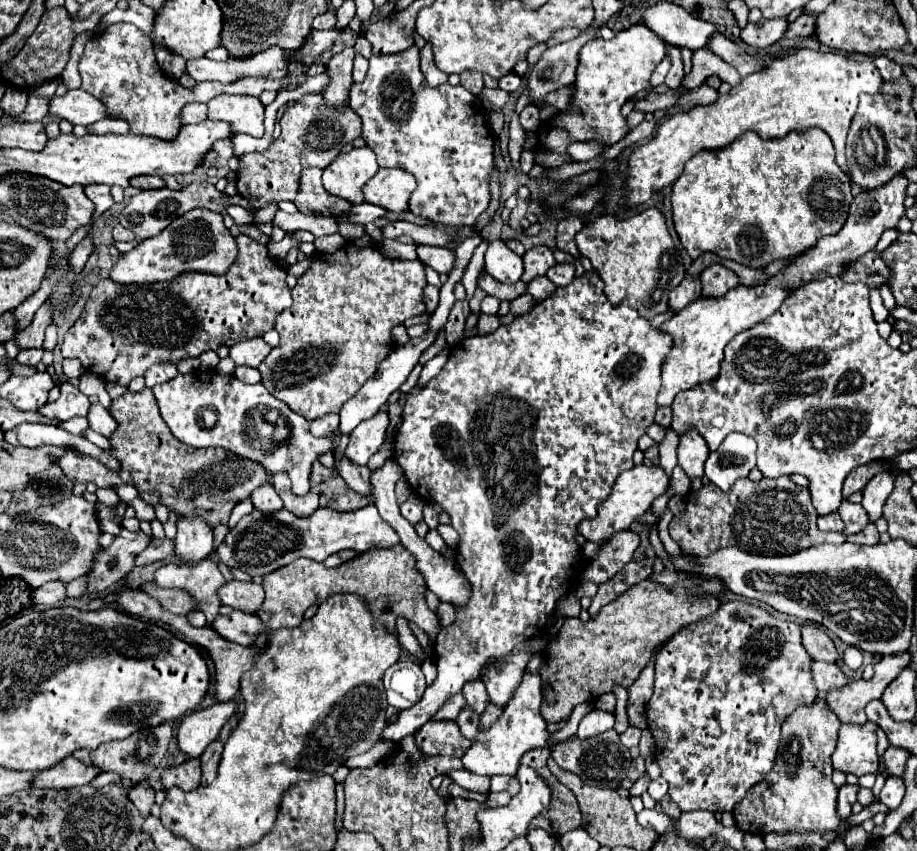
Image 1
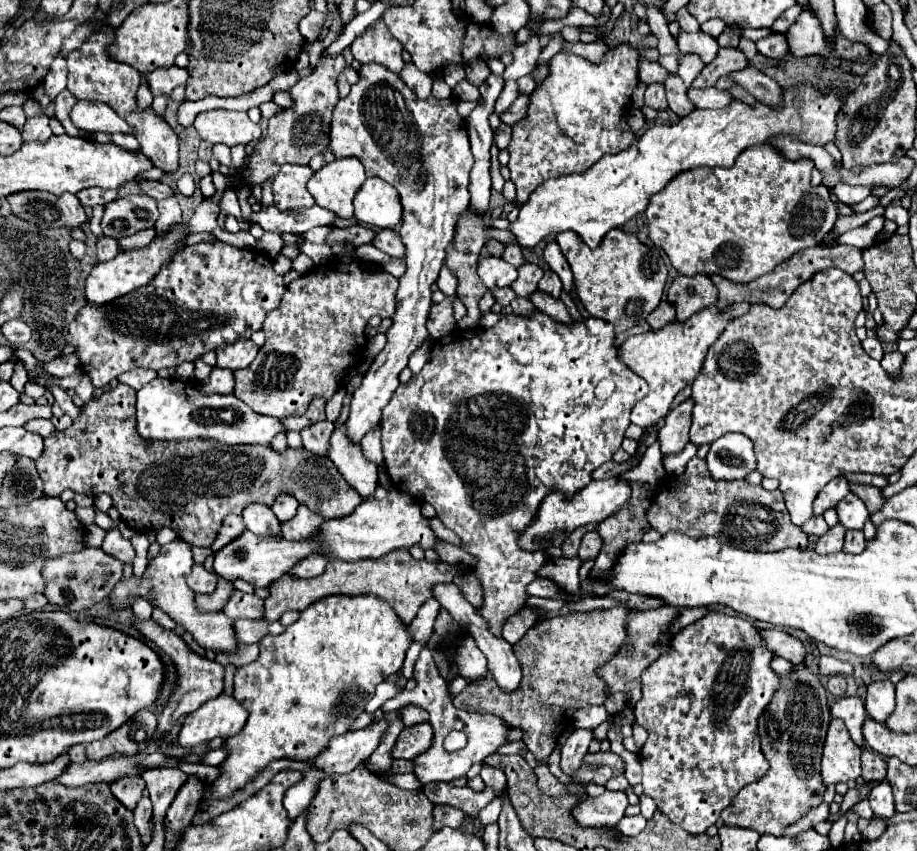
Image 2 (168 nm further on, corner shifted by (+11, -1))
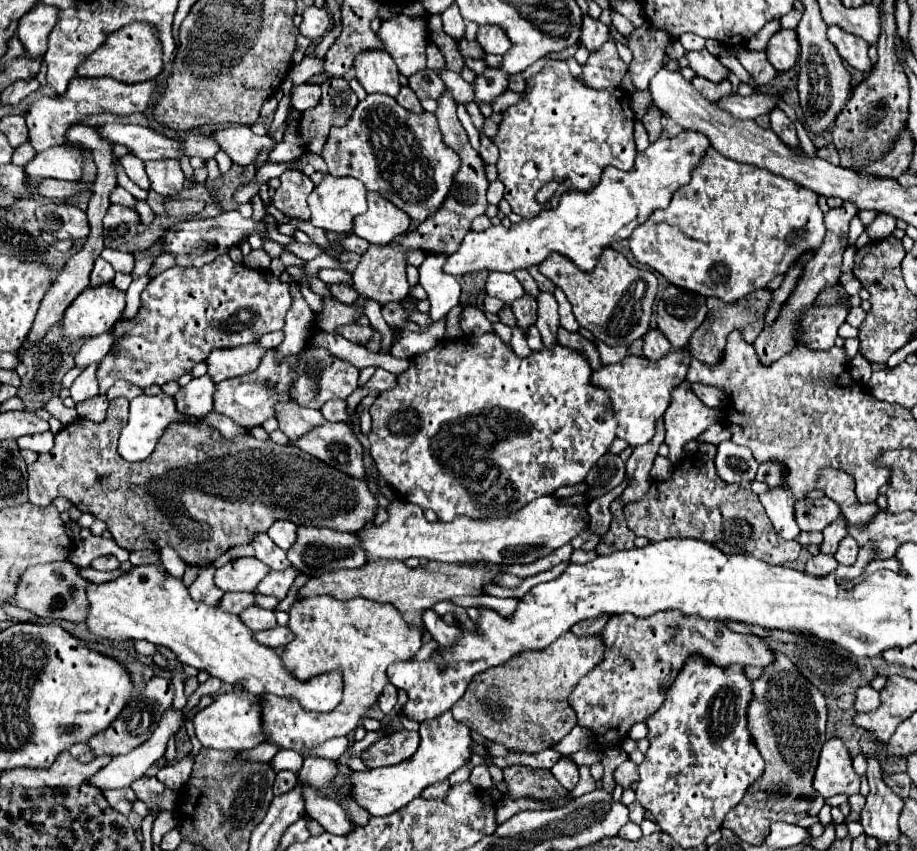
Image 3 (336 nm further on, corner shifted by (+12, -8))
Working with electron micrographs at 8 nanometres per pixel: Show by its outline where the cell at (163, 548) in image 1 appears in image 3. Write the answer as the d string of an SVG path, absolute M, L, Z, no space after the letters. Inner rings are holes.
M111 555L97 557L97 559L91 561L91 567L97 569L97 571L115 571L119 567L119 561L115 557L111 557Z

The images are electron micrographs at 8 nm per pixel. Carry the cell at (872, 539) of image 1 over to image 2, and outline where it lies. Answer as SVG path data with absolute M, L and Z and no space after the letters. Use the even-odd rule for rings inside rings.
M848 530L846 532L846 538L844 538L844 552L850 552L850 554L860 554L866 546L866 540L864 540L864 532L862 530Z

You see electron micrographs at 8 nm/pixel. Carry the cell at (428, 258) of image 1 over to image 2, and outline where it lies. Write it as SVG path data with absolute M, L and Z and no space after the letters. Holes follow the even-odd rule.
M378 230L376 236L374 236L374 240L372 240L372 244L374 244L376 248L380 248L382 252L394 256L394 258L404 258L404 252L406 252L404 242L402 242L400 236L398 236L396 232L392 232L392 230Z

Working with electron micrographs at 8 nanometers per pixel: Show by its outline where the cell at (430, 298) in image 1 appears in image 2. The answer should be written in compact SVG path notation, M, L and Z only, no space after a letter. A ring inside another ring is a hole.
M362 64L358 82L350 94L334 108L330 150L336 158L358 156L366 168L366 176L380 176L400 192L404 206L400 238L406 244L408 270L400 278L396 294L396 314L386 332L388 344L374 358L362 386L352 394L350 416L346 422L348 438L360 442L366 432L380 422L382 408L398 388L398 374L406 368L408 356L422 346L428 336L426 320L432 304L430 286L436 282L444 266L446 248L454 238L456 220L470 204L468 174L474 164L468 132L462 116L456 112L458 100L434 98L420 100L396 72L388 72L382 64Z

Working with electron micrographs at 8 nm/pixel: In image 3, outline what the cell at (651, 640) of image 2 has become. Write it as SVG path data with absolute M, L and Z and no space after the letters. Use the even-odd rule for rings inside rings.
M661 611L651 617L611 615L601 631L603 659L571 691L569 705L577 713L577 725L593 733L593 743L605 749L619 749L637 721L651 717L665 699L667 687L683 669L689 657L699 655L717 667L755 665L767 667L773 655L767 643L755 635L739 635L721 621L683 615L681 611Z

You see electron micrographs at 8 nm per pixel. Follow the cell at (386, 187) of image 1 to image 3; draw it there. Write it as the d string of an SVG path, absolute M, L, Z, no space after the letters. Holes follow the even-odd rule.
M367 193L369 209L355 217L353 233L369 243L387 245L397 235L405 235L411 227L411 219L399 207L381 199L379 193Z

